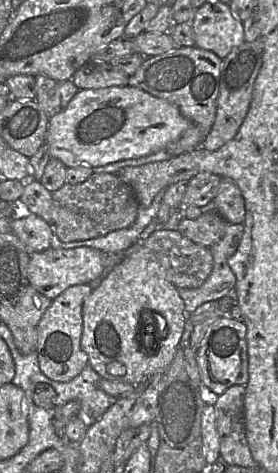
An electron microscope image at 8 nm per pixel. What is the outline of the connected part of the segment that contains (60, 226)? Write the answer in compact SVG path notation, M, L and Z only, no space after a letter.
M92 173L80 184L66 182L52 193L52 203L55 243L94 239L129 228L135 223L140 207L133 190L112 173Z

